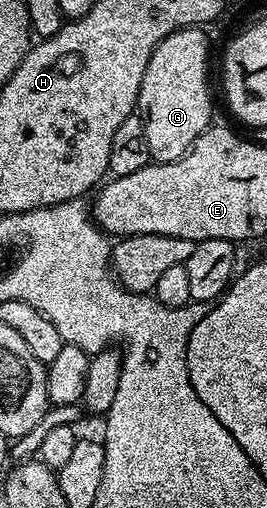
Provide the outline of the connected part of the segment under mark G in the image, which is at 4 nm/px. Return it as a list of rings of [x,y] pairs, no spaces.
[[[202,27],[177,29],[168,35],[152,51],[152,59],[148,59],[148,67],[144,71],[144,83],[140,83],[137,112],[144,123],[144,136],[148,138],[148,151],[151,162],[161,163],[175,161],[190,151],[192,143],[205,129],[212,124],[210,118],[210,81],[206,72],[210,69],[210,41],[206,38],[207,30]]]

